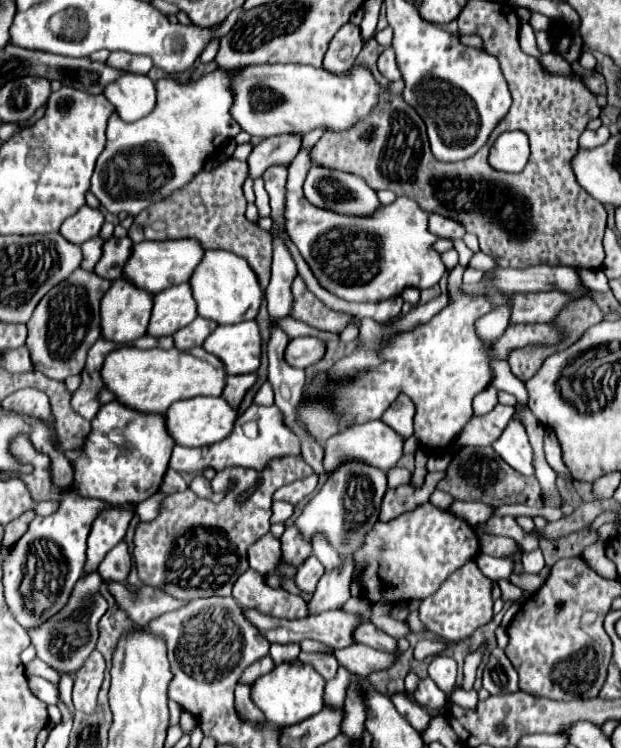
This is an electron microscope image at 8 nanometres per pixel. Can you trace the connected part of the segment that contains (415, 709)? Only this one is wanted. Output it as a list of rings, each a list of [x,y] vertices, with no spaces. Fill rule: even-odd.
[[[395,692],[395,694],[391,696],[391,702],[395,704],[397,712],[411,722],[411,726],[413,726],[415,730],[421,732],[421,730],[429,724],[431,716],[429,716],[419,704],[415,704],[405,692]]]

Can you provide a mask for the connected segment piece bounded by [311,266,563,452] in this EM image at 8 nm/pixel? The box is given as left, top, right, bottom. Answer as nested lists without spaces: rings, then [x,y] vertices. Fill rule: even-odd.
[[[455,266],[449,274],[449,292],[451,292],[451,304],[431,320],[431,324],[421,324],[415,332],[409,332],[407,336],[395,336],[391,344],[387,346],[387,364],[379,368],[379,372],[371,372],[371,376],[363,376],[359,384],[351,384],[351,388],[333,388],[329,386],[329,380],[325,374],[319,374],[315,380],[315,388],[311,392],[319,392],[319,396],[333,394],[335,400],[335,410],[343,414],[343,424],[365,424],[367,420],[377,420],[383,416],[383,412],[393,404],[395,396],[399,392],[407,392],[411,400],[415,400],[415,436],[423,444],[423,448],[431,448],[431,452],[443,452],[451,442],[457,438],[461,428],[467,424],[471,418],[471,402],[475,394],[485,390],[491,380],[493,380],[493,368],[489,360],[507,360],[509,354],[517,348],[527,348],[527,346],[557,346],[563,340],[563,330],[557,324],[509,324],[503,336],[491,344],[483,342],[477,332],[475,332],[475,322],[491,312],[491,304],[485,298],[469,298],[459,292],[463,268]]]

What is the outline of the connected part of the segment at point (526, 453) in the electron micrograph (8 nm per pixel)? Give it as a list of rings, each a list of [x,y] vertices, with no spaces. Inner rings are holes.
[[[513,414],[513,418],[509,420],[503,434],[493,442],[493,450],[517,472],[521,472],[525,476],[535,474],[531,446],[529,446],[527,434],[525,434],[525,426],[517,414]]]

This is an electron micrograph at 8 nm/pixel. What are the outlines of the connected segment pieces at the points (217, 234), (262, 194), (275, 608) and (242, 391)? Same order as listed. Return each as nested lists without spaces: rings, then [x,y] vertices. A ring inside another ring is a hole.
[[[227,160],[211,172],[201,170],[199,176],[179,192],[173,192],[169,200],[153,204],[145,212],[141,212],[133,226],[129,228],[129,238],[133,242],[143,240],[177,240],[177,238],[199,238],[199,242],[209,250],[229,250],[237,256],[243,256],[249,266],[255,270],[261,288],[267,288],[271,278],[271,234],[257,224],[245,218],[245,196],[243,182],[247,178],[247,164],[239,160]],[[155,220],[163,220],[167,230],[155,232],[151,224]]]
[[[257,178],[253,188],[255,188],[255,196],[257,196],[255,204],[257,204],[257,208],[259,208],[259,216],[269,216],[271,208],[269,208],[269,196],[267,196],[265,186],[263,186],[263,180],[261,180],[261,178]]]
[[[247,570],[239,576],[239,580],[233,584],[233,598],[243,608],[255,608],[277,618],[297,620],[309,616],[309,608],[303,598],[267,588],[267,584],[263,584],[263,576],[255,570]]]
[[[257,372],[251,374],[239,374],[239,376],[227,376],[227,386],[223,390],[223,398],[233,406],[239,408],[239,404],[243,402],[247,390],[257,382]]]

